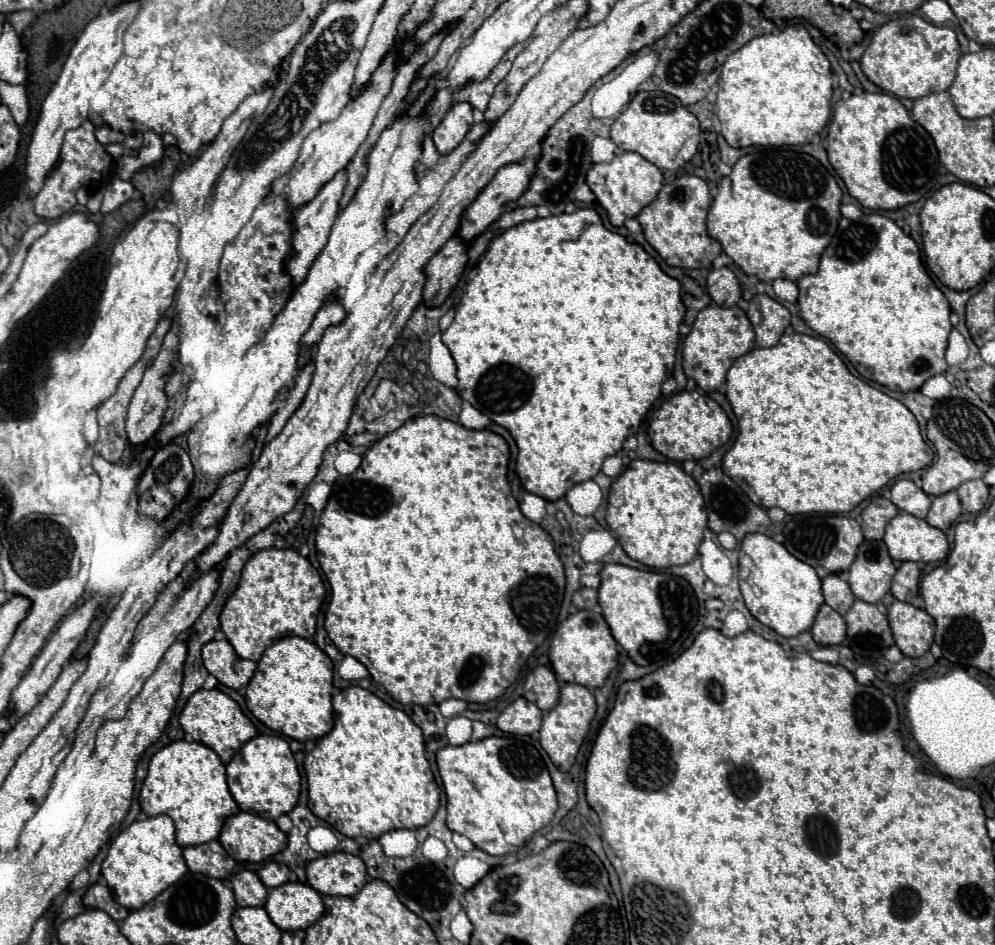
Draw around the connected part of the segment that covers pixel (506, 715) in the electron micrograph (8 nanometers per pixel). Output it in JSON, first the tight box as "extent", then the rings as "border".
{"extent":[496,698,540,734],"border":[[[518,698],[510,706],[506,706],[496,722],[496,726],[508,734],[534,734],[540,730],[540,724],[540,708],[526,698]]]}

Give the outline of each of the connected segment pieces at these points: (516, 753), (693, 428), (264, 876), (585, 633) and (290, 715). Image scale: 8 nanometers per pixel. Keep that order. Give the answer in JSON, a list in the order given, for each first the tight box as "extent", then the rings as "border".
[{"extent":[436,736,558,856],"border":[[[492,736],[462,746],[444,746],[436,754],[436,762],[448,796],[448,828],[464,834],[476,848],[492,856],[522,848],[540,828],[552,822],[558,810],[556,790],[550,786],[542,754],[518,736]]]},{"extent":[648,390,732,460],"border":[[[682,390],[668,396],[664,404],[652,414],[648,434],[652,438],[652,446],[670,460],[702,460],[730,440],[732,422],[728,420],[722,406],[714,402],[708,394],[698,390]]]},{"extent":[258,862,290,888],"border":[[[266,862],[262,866],[262,870],[258,872],[258,876],[260,876],[260,880],[264,880],[264,886],[276,888],[276,886],[288,882],[290,868],[286,864],[280,864],[280,862]]]},{"extent":[550,610,618,688],"border":[[[578,610],[576,614],[570,614],[550,642],[550,662],[560,682],[574,682],[586,688],[602,686],[608,674],[618,666],[618,644],[604,616],[592,610]]]},{"extent":[246,636,334,742],"border":[[[284,636],[260,658],[258,670],[246,688],[246,706],[262,724],[278,734],[300,742],[318,740],[334,726],[332,676],[332,660],[312,640]]]}]

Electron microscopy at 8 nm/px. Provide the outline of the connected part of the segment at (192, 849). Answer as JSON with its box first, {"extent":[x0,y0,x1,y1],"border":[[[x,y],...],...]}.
{"extent":[184,840,236,880],"border":[[[218,840],[200,844],[200,846],[186,846],[184,858],[192,872],[200,872],[220,880],[224,880],[236,866],[236,862],[226,854],[226,850]]]}

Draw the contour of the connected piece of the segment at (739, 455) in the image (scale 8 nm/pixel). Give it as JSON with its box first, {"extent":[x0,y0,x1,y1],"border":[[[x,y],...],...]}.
{"extent":[722,334,934,514],"border":[[[784,334],[780,338],[780,342],[776,346],[770,348],[754,348],[748,354],[740,356],[728,370],[728,378],[726,378],[726,398],[732,404],[732,410],[738,418],[738,438],[732,446],[732,450],[724,456],[722,460],[722,468],[724,472],[734,478],[742,490],[746,492],[746,496],[762,508],[782,508],[788,514],[808,514],[808,512],[824,512],[824,514],[844,514],[850,512],[854,506],[858,506],[862,500],[872,497],[876,492],[886,486],[890,480],[894,480],[900,474],[908,474],[914,470],[920,470],[924,466],[932,463],[934,452],[932,448],[924,442],[922,434],[920,434],[920,426],[914,418],[914,414],[896,398],[884,394],[882,390],[866,384],[864,380],[856,378],[848,366],[844,364],[844,360],[822,340],[822,338],[814,338],[808,334]]]}

